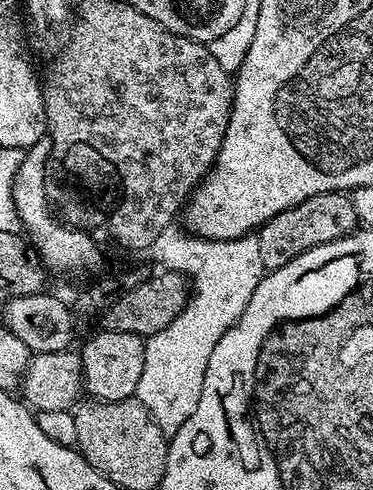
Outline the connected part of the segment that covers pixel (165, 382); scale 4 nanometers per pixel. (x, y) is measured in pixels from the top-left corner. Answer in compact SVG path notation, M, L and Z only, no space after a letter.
M178 227L162 229L155 250L160 251L160 259L164 262L161 264L187 277L194 290L182 313L178 313L166 329L147 336L144 344L146 365L142 365L142 377L138 377L134 396L150 413L158 429L169 437L175 437L186 417L198 409L198 397L202 397L202 385L214 345L236 326L250 297L254 297L254 289L258 289L266 274L255 234L243 235L241 239L201 239L187 230L179 231Z

